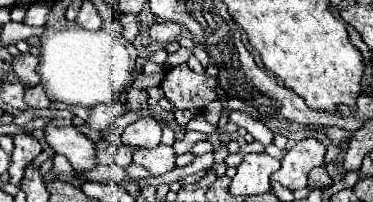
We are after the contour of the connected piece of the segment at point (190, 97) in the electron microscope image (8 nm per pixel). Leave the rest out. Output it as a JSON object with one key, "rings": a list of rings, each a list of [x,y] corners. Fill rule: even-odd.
{"rings":[[[187,64],[169,68],[161,82],[165,98],[179,110],[205,110],[209,102],[219,98],[219,88],[221,86],[217,78],[195,74]]]}

